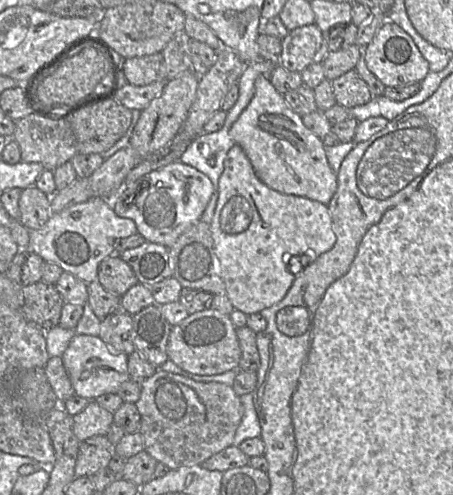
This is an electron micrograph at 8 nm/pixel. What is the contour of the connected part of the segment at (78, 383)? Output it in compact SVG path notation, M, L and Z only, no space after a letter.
M74 336L61 358L75 395L88 399L89 401L95 400L103 394L117 393L121 385L130 379L128 372L128 355L112 350L99 336Z

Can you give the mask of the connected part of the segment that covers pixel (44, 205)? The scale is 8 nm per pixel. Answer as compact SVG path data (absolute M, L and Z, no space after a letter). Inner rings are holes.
M36 186L22 190L19 198L20 221L29 229L39 229L51 216L49 195Z

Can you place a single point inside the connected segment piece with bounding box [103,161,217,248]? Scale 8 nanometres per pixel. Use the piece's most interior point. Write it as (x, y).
(163, 203)

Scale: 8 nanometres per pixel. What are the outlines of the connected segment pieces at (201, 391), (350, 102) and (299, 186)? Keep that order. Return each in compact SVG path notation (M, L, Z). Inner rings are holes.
M157 370L141 383L140 398L135 405L141 415L140 433L144 439L144 451L169 469L201 465L212 455L233 445L244 408L232 386L218 382L196 382L185 376Z
M350 70L331 82L336 103L346 109L364 105L372 99L367 84L355 70Z
M260 75L255 80L254 96L232 125L230 136L250 160L257 177L268 187L283 194L302 196L327 205L337 190L337 175L327 160L324 143L303 123L302 117L294 112L269 81Z

